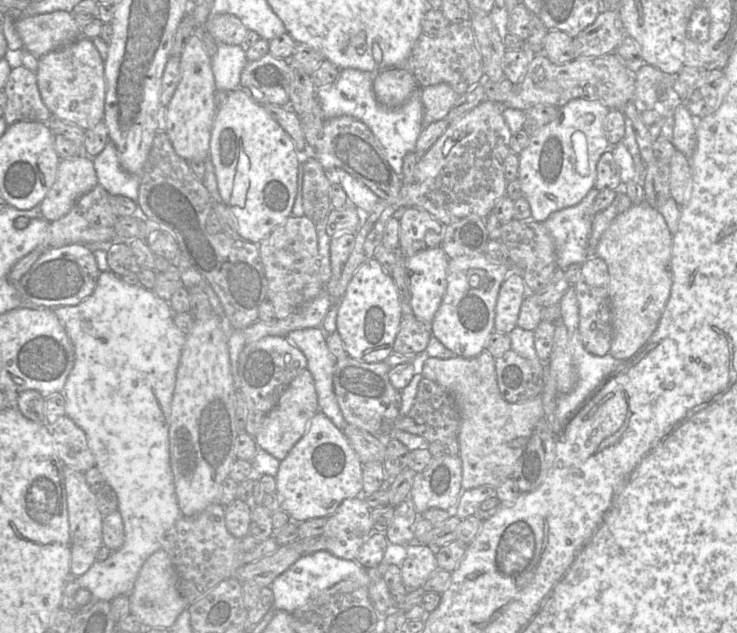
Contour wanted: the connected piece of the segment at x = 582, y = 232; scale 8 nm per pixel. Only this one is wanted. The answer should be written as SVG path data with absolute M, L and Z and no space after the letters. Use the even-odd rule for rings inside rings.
M591 188L578 204L555 211L542 222L554 240L558 268L565 270L571 264L583 264L588 259L587 246L595 216L593 203L598 193L599 190Z

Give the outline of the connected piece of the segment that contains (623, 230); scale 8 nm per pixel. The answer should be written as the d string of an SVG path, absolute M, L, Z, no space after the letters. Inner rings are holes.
M643 201L617 214L599 239L596 256L605 261L609 272L612 318L609 353L618 361L634 357L661 323L671 292L673 236L663 215Z

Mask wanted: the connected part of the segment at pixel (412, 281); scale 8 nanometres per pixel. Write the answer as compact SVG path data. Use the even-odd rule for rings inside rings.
M441 246L424 249L406 260L411 307L425 325L432 324L446 292L448 263Z

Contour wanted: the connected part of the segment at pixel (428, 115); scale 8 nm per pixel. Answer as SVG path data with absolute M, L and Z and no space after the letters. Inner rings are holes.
M446 83L421 89L423 105L422 129L433 122L445 119L459 95Z

